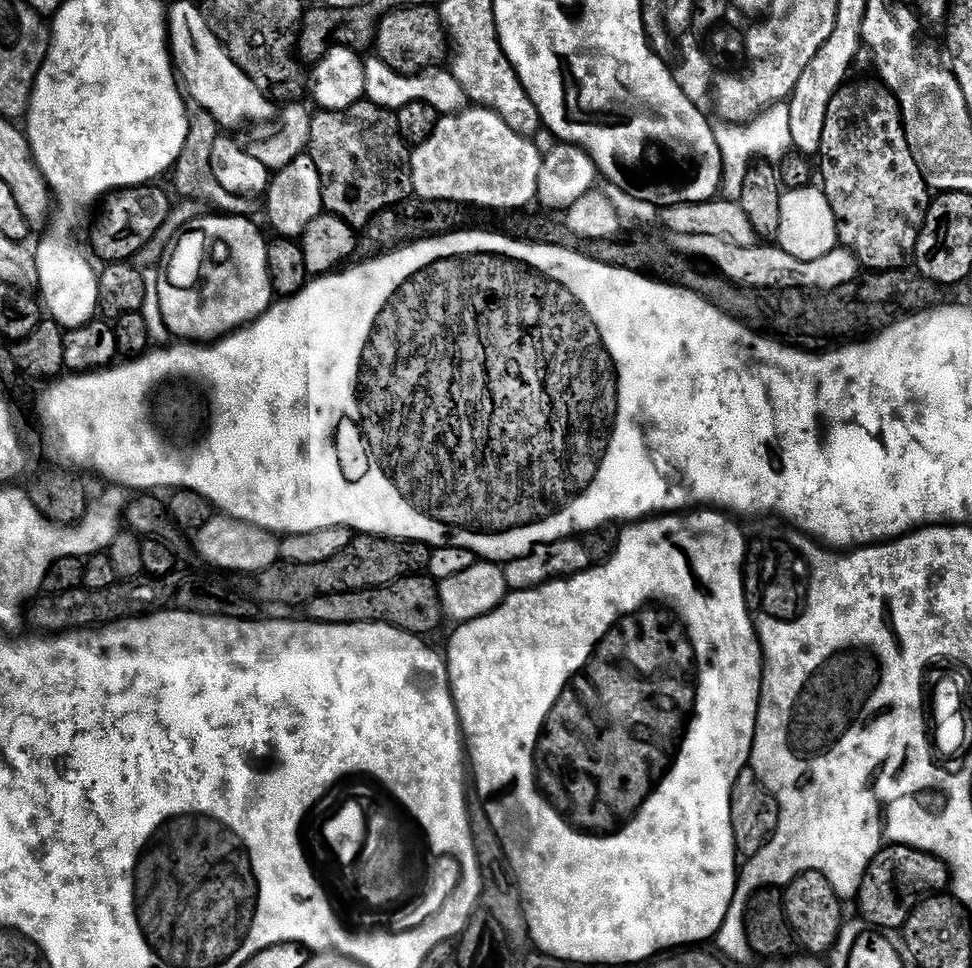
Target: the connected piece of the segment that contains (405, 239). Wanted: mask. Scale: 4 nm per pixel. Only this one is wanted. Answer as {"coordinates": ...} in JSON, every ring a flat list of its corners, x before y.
{"coordinates":[[409,198,394,208,382,210,362,230,362,256,364,260,376,260,388,252,396,252,408,244,420,240,432,240,435,236,451,236,459,233,464,224,465,209,452,200,422,200]]}

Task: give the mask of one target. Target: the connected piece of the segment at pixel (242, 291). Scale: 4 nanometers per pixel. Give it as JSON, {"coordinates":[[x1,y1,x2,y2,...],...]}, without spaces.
{"coordinates":[[201,214,176,237,162,264,158,302,169,333,184,342,216,342,253,323,274,303,266,266,269,241,244,214]]}

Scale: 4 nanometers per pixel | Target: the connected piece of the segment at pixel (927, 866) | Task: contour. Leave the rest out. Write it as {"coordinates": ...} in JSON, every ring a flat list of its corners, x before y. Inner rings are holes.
{"coordinates":[[889,844,868,863,860,882,860,912,873,924,873,929,903,929,906,918,916,907,922,894,940,894,949,887,950,873,936,856,929,852,917,852,905,844]]}

